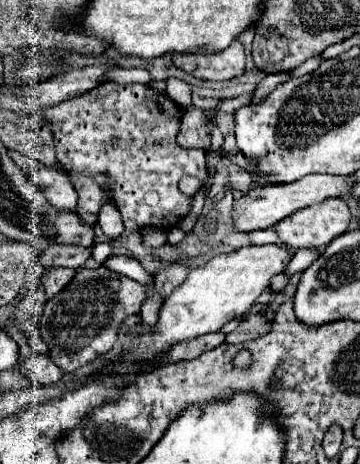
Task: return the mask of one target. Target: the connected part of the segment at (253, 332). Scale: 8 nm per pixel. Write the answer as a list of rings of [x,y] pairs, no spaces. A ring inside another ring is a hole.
[[[257,313],[257,315],[247,315],[233,333],[227,335],[227,343],[245,343],[245,341],[253,341],[257,339],[259,335],[265,335],[269,333],[269,321],[265,315]]]

